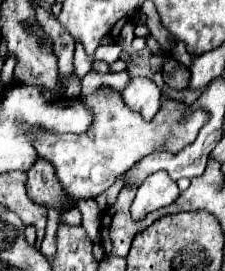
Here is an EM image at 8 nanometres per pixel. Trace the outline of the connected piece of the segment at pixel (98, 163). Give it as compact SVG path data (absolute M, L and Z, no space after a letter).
M97 89L93 95L85 97L85 103L97 103L97 107L93 105L93 127L81 135L55 135L47 129L41 129L39 125L25 129L25 133L29 133L29 137L33 137L35 141L37 155L55 165L57 179L65 191L67 201L71 203L83 197L97 197L115 181L117 175L127 173L135 161L155 149L169 149L171 153L181 151L185 145L195 141L199 129L207 123L207 117L201 109L191 113L189 119L181 123L187 105L173 99L167 99L163 103L153 121L145 121L139 113L127 109L121 95L113 89L105 89L105 93Z

